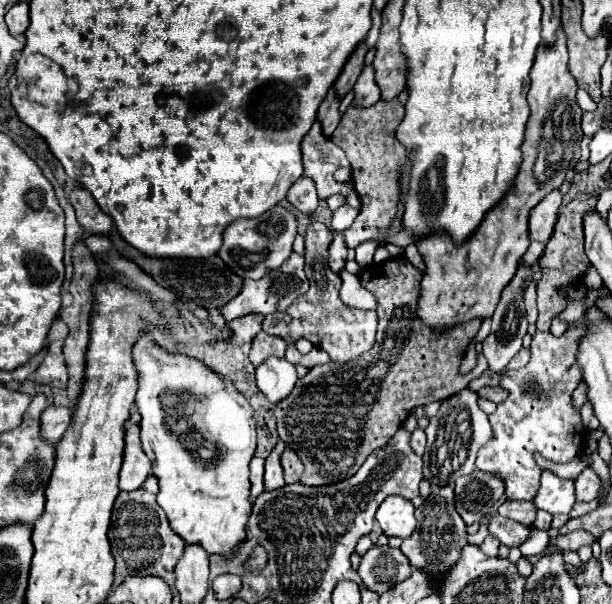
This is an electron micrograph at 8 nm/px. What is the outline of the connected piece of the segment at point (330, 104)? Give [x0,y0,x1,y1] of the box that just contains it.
[319,87,341,137]

